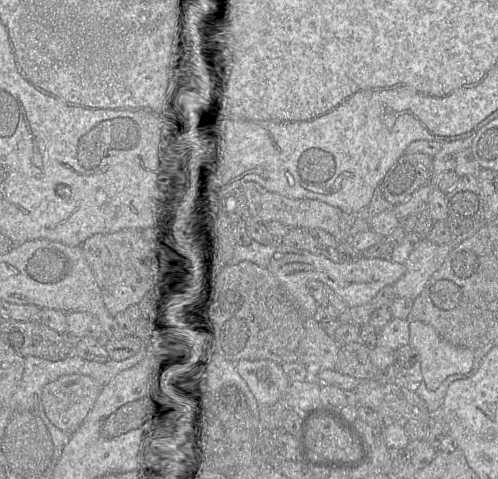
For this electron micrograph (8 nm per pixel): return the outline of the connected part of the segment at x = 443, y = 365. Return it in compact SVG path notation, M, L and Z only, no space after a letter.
M412 320L410 343L419 353L423 382L436 390L450 375L466 374L474 363L474 350L458 347L444 340L431 325Z

